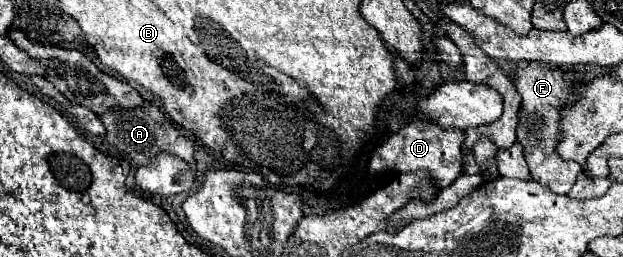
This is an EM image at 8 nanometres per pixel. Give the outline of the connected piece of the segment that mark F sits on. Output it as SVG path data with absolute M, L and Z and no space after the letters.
M518 62L516 88L522 96L522 108L518 112L518 142L524 148L524 158L530 166L532 178L542 186L548 186L556 194L568 194L576 182L576 176L582 172L582 166L574 160L562 160L554 150L554 140L558 140L558 112L564 108L574 94L578 78L572 72L560 72L538 62Z

